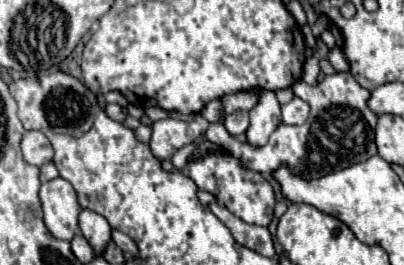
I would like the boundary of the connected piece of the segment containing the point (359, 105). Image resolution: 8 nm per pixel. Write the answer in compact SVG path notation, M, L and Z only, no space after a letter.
M334 72L326 76L316 86L306 84L304 80L298 80L292 90L296 96L304 92L304 100L310 104L310 118L302 126L278 126L276 132L270 136L270 140L264 146L252 146L248 142L238 142L234 136L222 130L222 124L210 124L206 130L206 138L212 144L224 146L228 152L232 152L236 158L242 160L242 164L250 170L272 174L278 168L286 166L294 176L300 176L304 180L318 180L320 176L338 172L346 166L364 162L372 156L374 144L374 128L378 116L368 108L370 92L362 88L350 72Z

